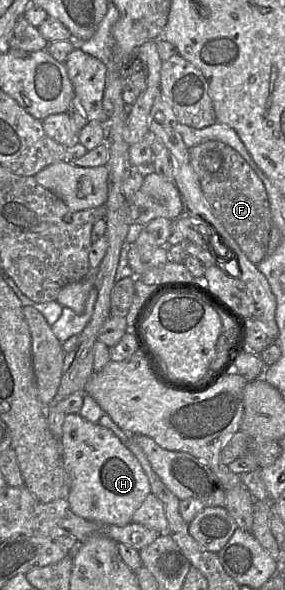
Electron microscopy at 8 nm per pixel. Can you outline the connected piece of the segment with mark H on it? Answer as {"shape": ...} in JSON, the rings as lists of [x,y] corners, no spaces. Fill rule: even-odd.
{"shape":[[[67,414],[62,429],[59,441],[70,486],[66,500],[72,512],[81,518],[102,525],[125,526],[133,522],[135,511],[151,493],[148,477],[137,458],[111,430],[85,420],[80,414]]]}

